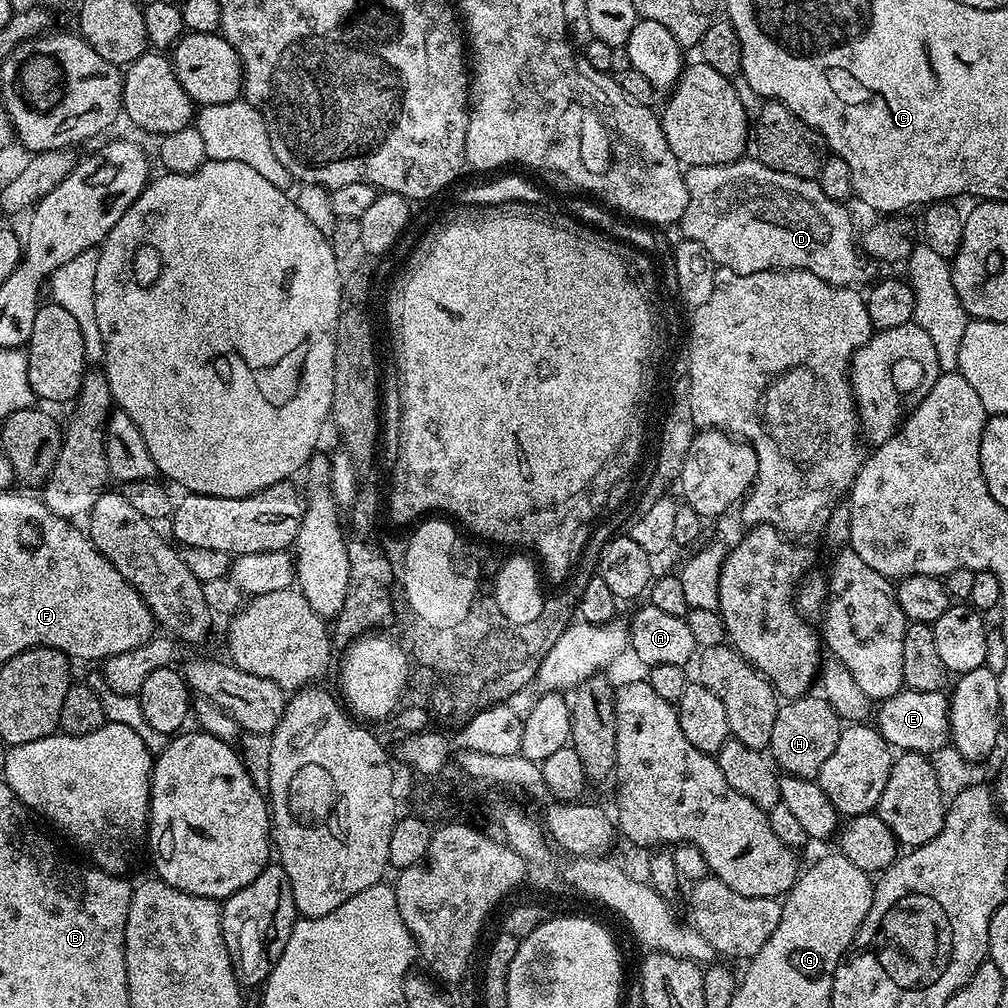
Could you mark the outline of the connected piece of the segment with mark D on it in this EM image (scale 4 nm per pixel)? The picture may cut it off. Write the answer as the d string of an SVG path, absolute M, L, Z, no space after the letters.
M741 158L729 164L688 168L684 181L688 201L678 221L681 237L698 242L716 266L742 274L801 268L838 288L869 283L869 261L858 251L858 232L852 229L851 214L841 201L826 198L816 180L794 178L770 170L761 160Z

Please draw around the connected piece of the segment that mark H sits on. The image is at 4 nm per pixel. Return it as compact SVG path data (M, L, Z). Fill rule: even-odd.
M805 694L789 699L777 707L774 731L770 733L770 742L767 746L767 751L770 753L775 767L781 773L789 776L801 776L804 780L816 780L819 777L822 765L826 763L826 758L830 758L830 754L834 754L834 746L838 746L838 738L842 727L840 716L824 700L824 697L820 694L812 695Z

